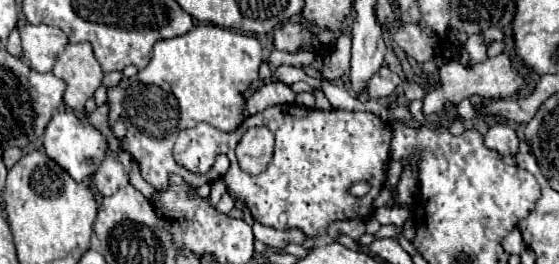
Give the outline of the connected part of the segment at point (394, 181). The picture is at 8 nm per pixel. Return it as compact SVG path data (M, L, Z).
M391 160L389 169L388 182L392 187L396 187L400 180L400 175L402 175L403 164L401 161Z

